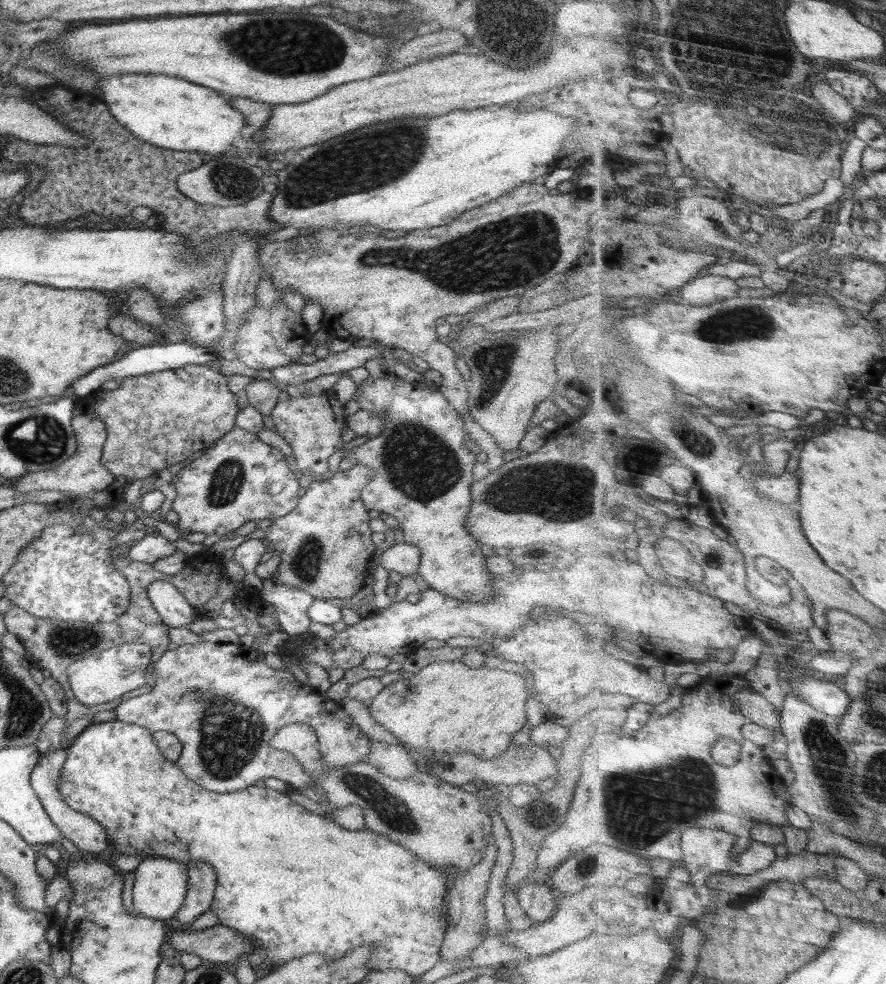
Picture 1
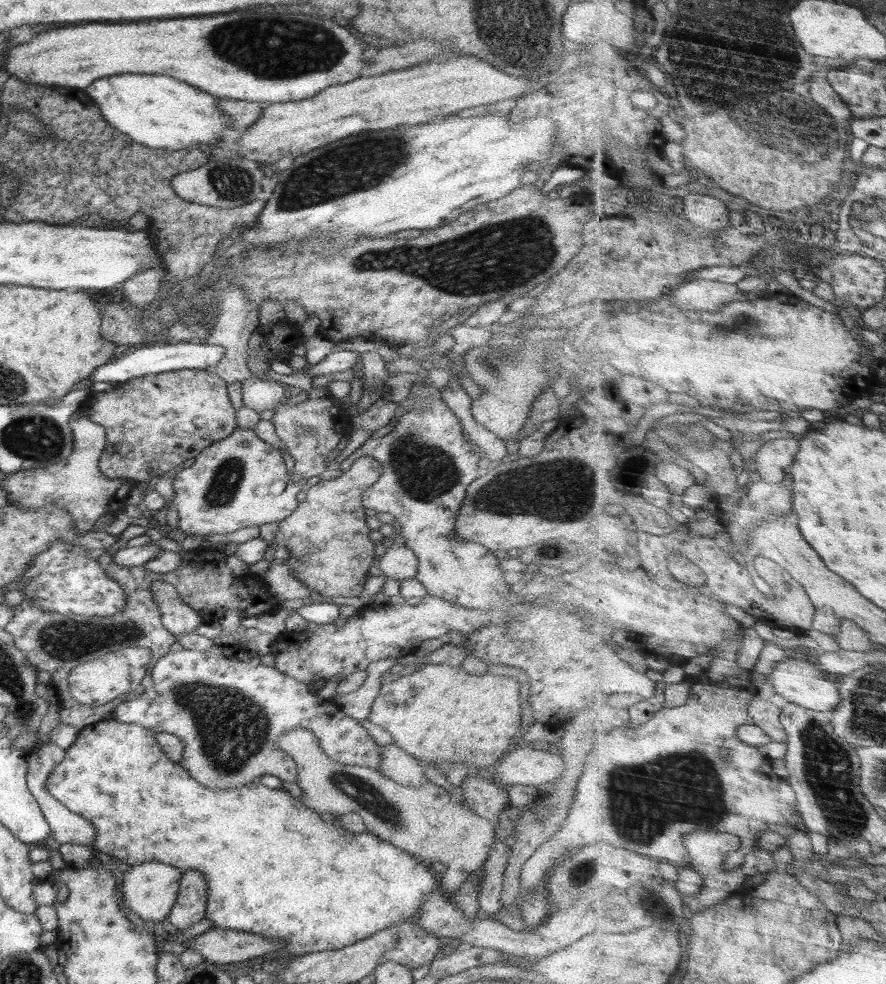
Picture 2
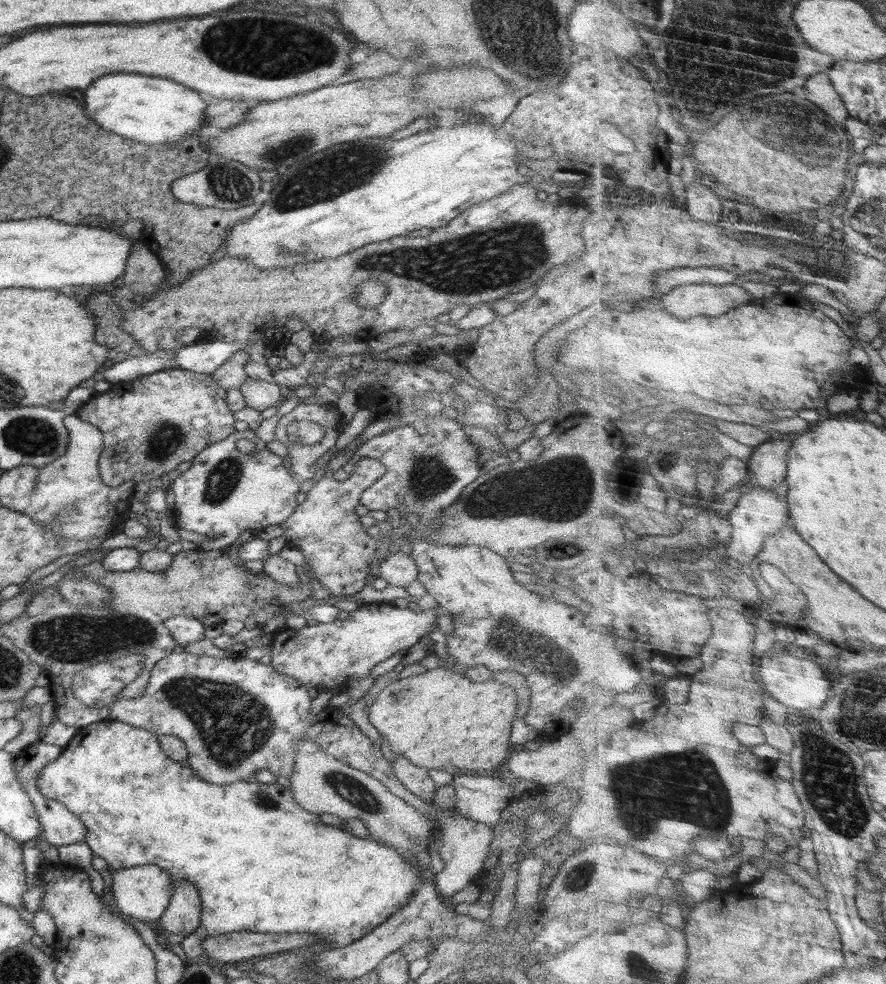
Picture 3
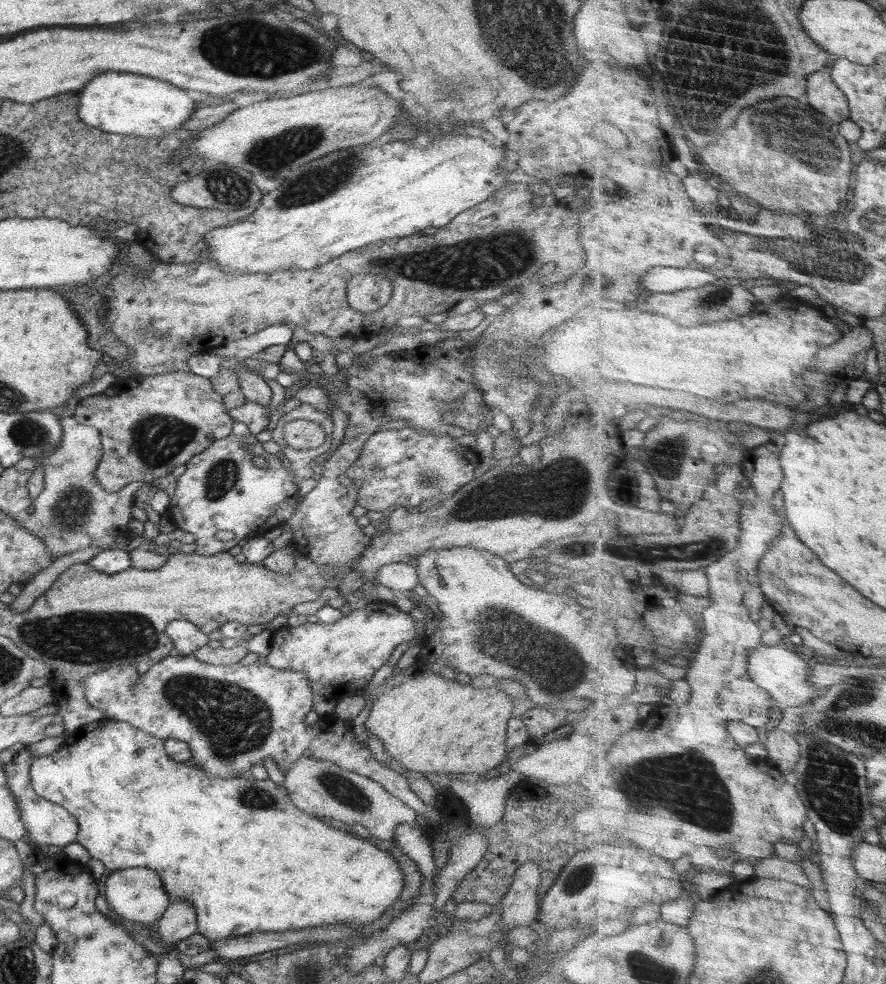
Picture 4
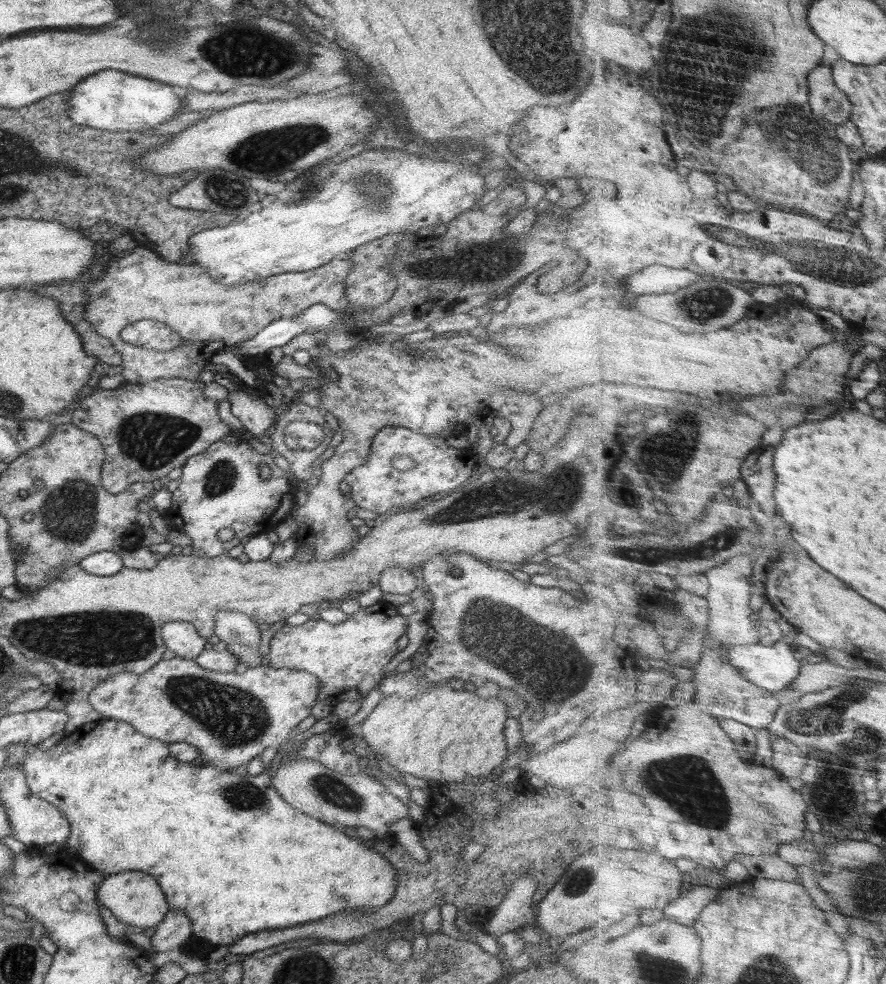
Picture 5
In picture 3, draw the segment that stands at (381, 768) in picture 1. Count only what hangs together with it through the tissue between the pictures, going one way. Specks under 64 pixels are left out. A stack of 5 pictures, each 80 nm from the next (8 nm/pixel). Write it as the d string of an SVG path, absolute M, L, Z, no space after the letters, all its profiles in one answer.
M394 754L395 761L390 762L394 776L402 782L402 786L416 797L426 801L435 797L436 785L429 776L428 770L410 763L402 754Z

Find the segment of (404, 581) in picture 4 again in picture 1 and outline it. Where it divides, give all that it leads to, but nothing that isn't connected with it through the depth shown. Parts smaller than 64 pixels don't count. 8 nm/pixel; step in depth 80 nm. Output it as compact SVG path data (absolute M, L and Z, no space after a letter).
M399 539L382 554L377 563L387 571L392 570L403 577L409 577L419 569L420 560L420 548Z

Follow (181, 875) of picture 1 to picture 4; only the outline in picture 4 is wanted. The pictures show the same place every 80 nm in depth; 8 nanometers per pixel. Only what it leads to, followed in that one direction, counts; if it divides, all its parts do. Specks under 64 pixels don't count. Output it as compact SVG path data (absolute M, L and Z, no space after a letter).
M146 867L125 868L111 872L106 880L104 894L112 910L120 914L125 924L130 924L134 929L152 930L156 921L171 903L160 876L156 876L156 872Z

